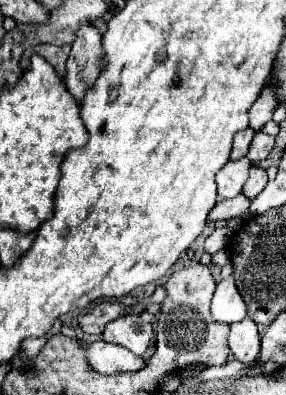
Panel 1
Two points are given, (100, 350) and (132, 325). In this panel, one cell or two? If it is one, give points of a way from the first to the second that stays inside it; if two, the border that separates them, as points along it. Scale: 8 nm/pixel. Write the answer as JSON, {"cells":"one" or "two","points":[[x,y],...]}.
{"cells":"two","points":[[100,338],[101,340],[107,341],[108,343],[113,343],[117,346],[125,347],[134,355],[142,357]]}

